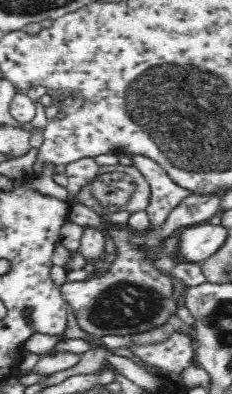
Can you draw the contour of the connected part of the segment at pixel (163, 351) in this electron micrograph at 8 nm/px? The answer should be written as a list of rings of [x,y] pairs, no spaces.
[[[173,331],[165,343],[148,346],[132,345],[129,349],[139,356],[147,366],[155,366],[157,370],[180,374],[184,368],[195,364],[192,338],[176,331]]]

